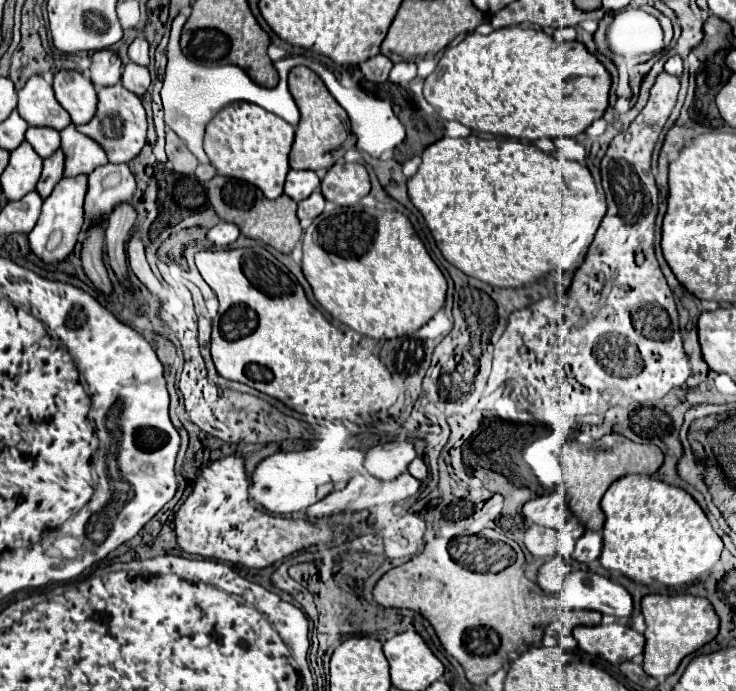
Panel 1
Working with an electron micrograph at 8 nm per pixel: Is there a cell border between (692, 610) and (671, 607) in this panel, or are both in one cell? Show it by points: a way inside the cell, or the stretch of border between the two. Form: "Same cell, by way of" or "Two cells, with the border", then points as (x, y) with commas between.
Same cell, by way of (682, 607)

